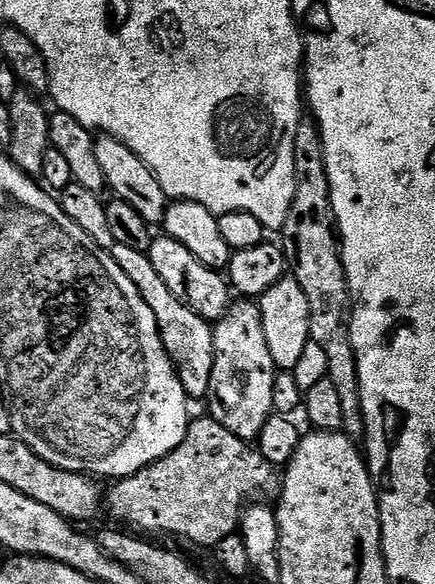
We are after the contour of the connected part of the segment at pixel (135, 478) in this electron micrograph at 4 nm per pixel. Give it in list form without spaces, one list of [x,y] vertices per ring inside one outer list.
[[[202,414],[198,420],[197,417],[190,419],[188,434],[179,446],[175,446],[175,450],[171,450],[171,454],[159,458],[154,464],[147,465],[135,474],[120,477],[110,492],[108,489],[103,504],[107,512],[109,508],[110,514],[118,520],[114,520],[118,525],[128,526],[138,533],[162,532],[165,536],[178,536],[193,544],[215,546],[227,535],[238,531],[241,513],[254,497],[264,497],[261,496],[264,492],[270,498],[276,497],[280,493],[282,479],[278,465],[267,462],[261,452],[231,434],[231,430],[219,426],[219,422],[215,422],[212,416]]]

